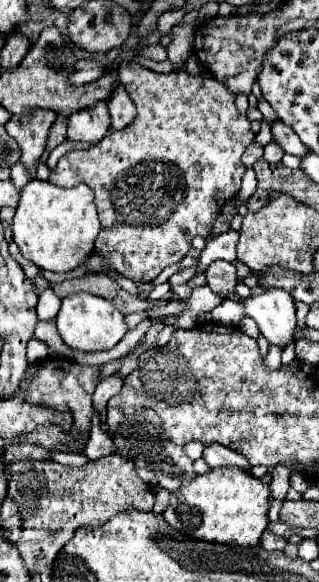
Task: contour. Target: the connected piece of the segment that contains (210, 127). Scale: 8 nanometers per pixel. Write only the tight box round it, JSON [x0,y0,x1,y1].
[48,63,254,285]

